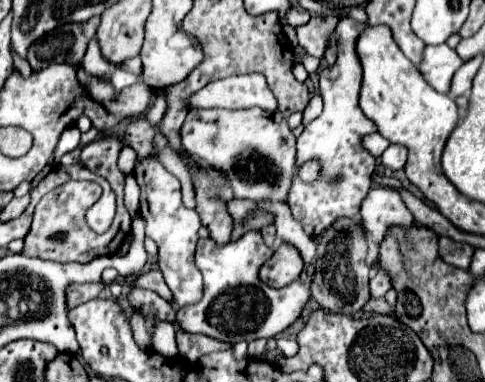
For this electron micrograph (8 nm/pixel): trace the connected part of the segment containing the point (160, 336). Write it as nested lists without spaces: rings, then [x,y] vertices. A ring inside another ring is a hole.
[[[158,321],[152,329],[152,349],[164,357],[178,357],[174,341],[174,325],[168,321]]]

